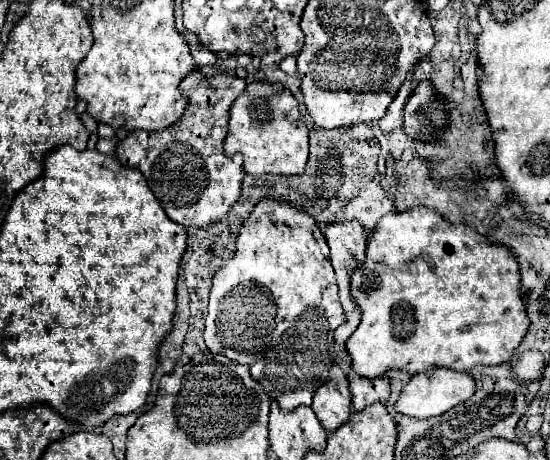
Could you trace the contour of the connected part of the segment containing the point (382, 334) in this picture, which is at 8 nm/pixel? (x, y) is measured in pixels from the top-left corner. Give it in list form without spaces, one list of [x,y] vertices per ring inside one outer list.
[[[428,207],[390,213],[378,221],[368,237],[366,259],[352,275],[352,297],[362,309],[362,321],[346,341],[354,371],[364,377],[380,377],[390,369],[410,373],[412,379],[394,407],[398,413],[416,419],[442,415],[470,399],[476,391],[476,381],[464,371],[470,371],[474,365],[508,361],[530,327],[524,299],[520,299],[520,265],[516,257],[504,245],[490,243],[468,225],[446,223]]]

